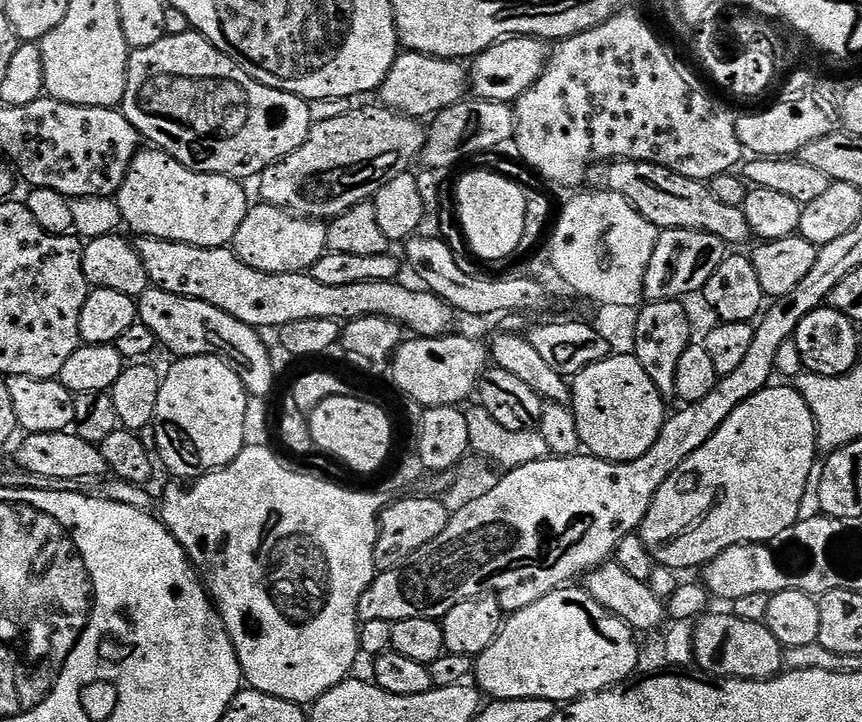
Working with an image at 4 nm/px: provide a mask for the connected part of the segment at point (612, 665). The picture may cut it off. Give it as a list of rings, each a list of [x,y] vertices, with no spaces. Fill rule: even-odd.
[[[565,586],[556,588],[550,594],[546,594],[546,598],[538,598],[538,602],[511,613],[505,619],[504,623],[500,625],[498,638],[494,638],[494,642],[490,642],[490,646],[481,656],[475,657],[474,684],[485,697],[493,700],[513,700],[514,698],[546,698],[557,702],[580,700],[584,696],[601,692],[607,688],[614,688],[617,684],[623,684],[631,677],[628,675],[640,664],[640,648],[636,645],[636,640],[638,640],[638,636],[637,633],[633,632],[632,627],[626,622],[622,622],[622,618],[610,614],[610,610],[598,606],[598,602],[594,602],[594,598],[590,598],[590,594],[584,591],[583,587]]]

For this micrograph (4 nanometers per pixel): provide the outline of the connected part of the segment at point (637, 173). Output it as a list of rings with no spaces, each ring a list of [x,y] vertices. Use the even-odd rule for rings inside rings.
[[[613,160],[604,170],[603,187],[614,194],[622,194],[622,198],[626,198],[626,202],[630,202],[630,206],[634,206],[634,210],[638,210],[638,214],[642,214],[642,218],[649,220],[658,230],[702,230],[722,238],[728,246],[753,239],[754,233],[746,222],[743,208],[718,202],[703,180],[686,178],[682,174],[674,174],[674,170],[669,168],[637,160]]]

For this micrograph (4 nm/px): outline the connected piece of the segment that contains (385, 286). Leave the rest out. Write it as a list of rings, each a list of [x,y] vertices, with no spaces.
[[[141,236],[135,241],[149,281],[170,294],[210,302],[218,310],[226,310],[238,322],[257,330],[279,330],[302,318],[330,318],[347,322],[363,316],[384,316],[408,328],[420,338],[446,336],[453,331],[454,310],[442,298],[419,287],[407,288],[396,280],[386,282],[354,282],[354,286],[325,286],[308,272],[263,272],[246,266],[231,247],[199,248],[182,242]]]

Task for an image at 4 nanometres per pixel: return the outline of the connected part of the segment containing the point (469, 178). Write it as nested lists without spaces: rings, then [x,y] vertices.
[[[496,172],[466,173],[456,184],[456,212],[460,215],[460,228],[478,259],[504,260],[522,248],[526,234],[526,191],[514,181]]]

